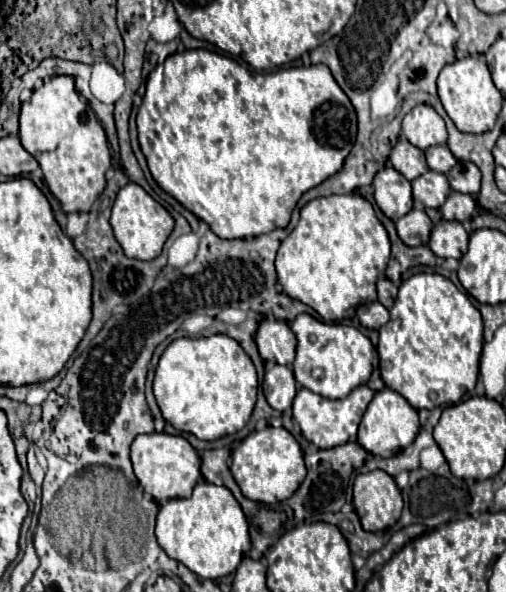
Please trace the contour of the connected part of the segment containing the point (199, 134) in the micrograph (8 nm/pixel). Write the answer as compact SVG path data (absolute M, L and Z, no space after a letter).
M192 49L192 51L182 51L182 53L170 55L163 64L158 65L149 74L143 102L136 115L136 127L138 127L138 141L142 147L142 153L148 161L148 169L152 173L152 177L156 179L156 183L166 193L170 193L174 199L178 199L198 219L206 221L220 239L242 239L242 237L250 237L250 235L270 233L278 227L286 227L298 199L308 189L320 185L322 181L326 181L328 177L332 177L334 173L338 173L342 169L344 159L348 157L348 153L356 141L356 111L354 111L350 99L346 97L346 93L334 81L332 73L326 65L278 69L274 73L254 73L230 57L224 57L214 51L206 51L206 49Z

